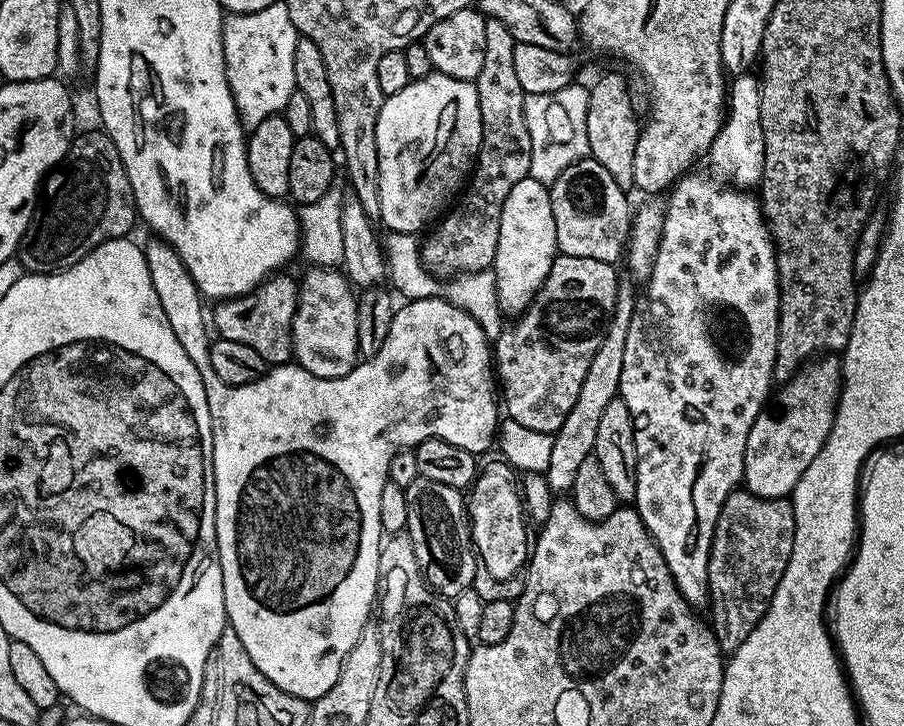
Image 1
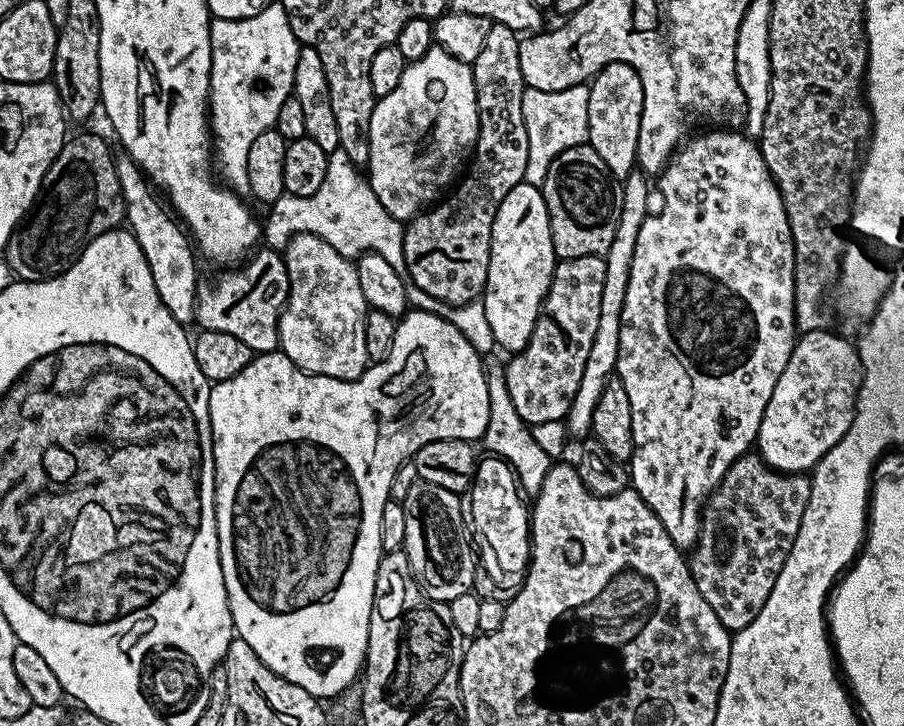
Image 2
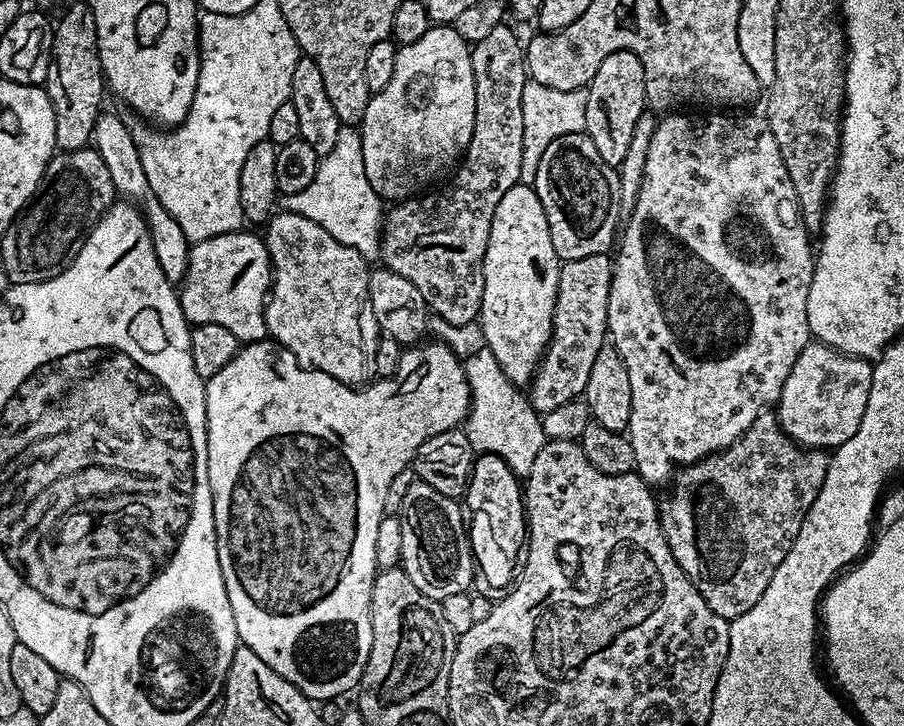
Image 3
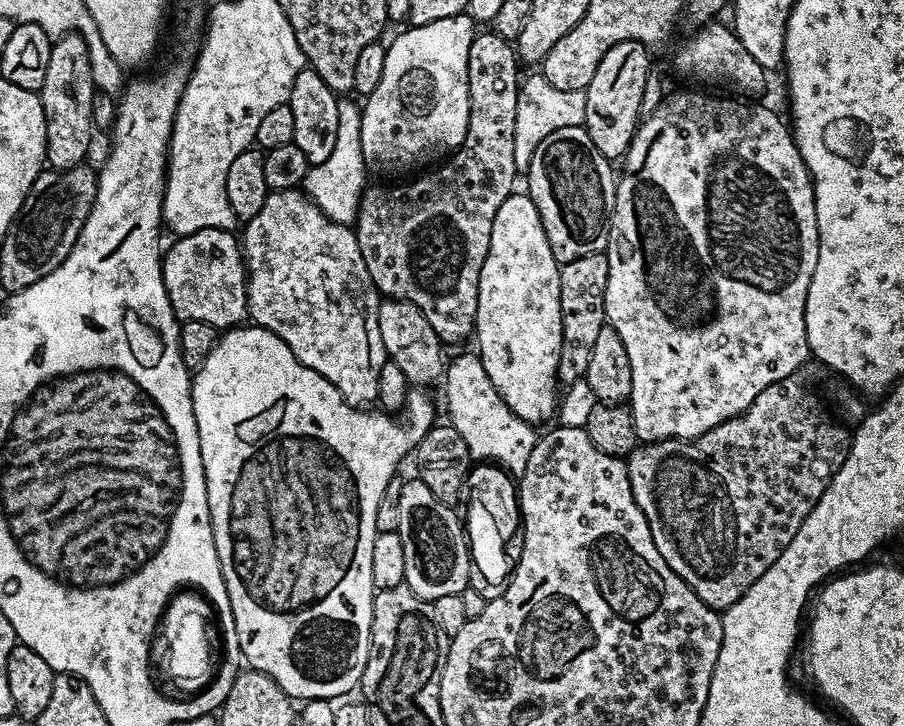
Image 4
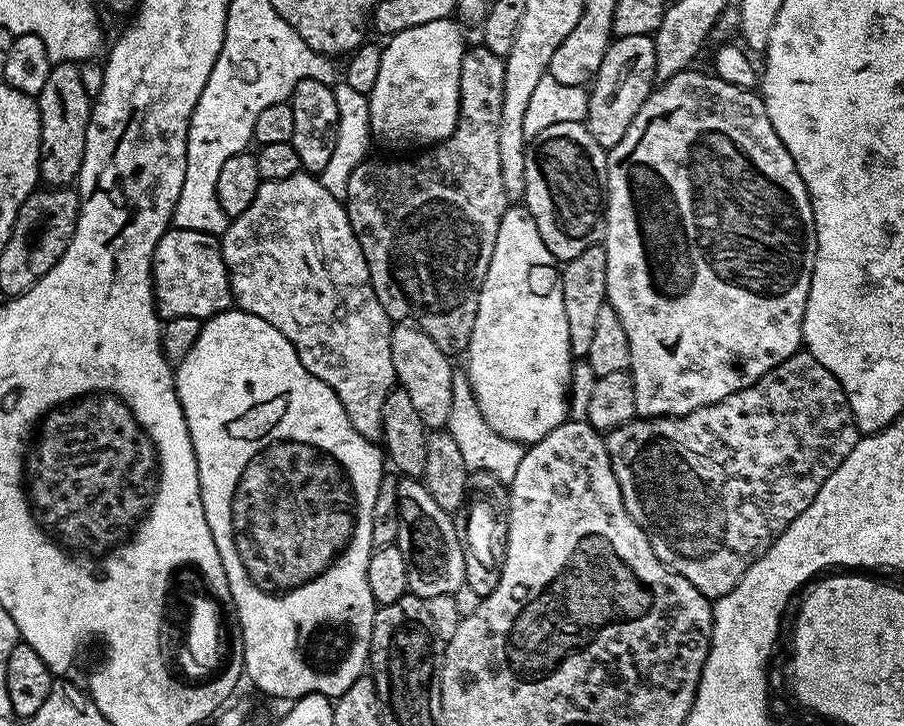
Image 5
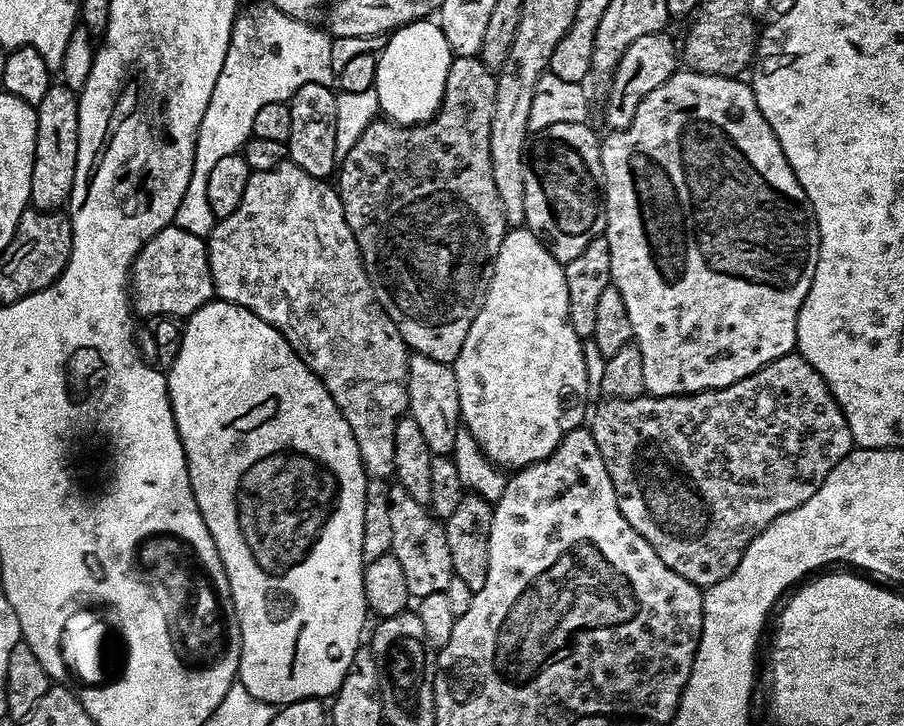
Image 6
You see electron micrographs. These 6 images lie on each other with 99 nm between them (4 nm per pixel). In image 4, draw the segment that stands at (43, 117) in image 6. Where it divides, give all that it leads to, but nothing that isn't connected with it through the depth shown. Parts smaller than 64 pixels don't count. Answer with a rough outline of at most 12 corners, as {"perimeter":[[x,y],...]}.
{"perimeter":[[55,37],[38,93],[46,164],[61,172],[92,148],[98,91],[86,42]]}

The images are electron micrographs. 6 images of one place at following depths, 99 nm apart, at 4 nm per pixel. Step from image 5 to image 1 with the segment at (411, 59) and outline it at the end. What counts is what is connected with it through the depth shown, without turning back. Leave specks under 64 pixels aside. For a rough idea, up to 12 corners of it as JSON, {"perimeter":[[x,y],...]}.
{"perimeter":[[475,83],[384,97],[380,220],[423,233],[476,167]]}

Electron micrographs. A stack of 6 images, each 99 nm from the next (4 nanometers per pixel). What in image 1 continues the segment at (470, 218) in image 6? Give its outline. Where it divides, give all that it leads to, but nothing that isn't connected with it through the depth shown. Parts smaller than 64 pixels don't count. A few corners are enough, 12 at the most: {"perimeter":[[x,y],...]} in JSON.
{"perimeter":[[486,19],[480,155],[423,237],[434,276],[491,269],[502,206],[528,176],[515,38]]}

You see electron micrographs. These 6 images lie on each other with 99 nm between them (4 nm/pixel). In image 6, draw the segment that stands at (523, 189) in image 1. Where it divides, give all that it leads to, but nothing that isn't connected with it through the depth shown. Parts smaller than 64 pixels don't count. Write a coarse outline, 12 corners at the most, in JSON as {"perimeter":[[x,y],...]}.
{"perimeter":[[508,228],[454,371],[501,469],[590,412],[564,265]]}

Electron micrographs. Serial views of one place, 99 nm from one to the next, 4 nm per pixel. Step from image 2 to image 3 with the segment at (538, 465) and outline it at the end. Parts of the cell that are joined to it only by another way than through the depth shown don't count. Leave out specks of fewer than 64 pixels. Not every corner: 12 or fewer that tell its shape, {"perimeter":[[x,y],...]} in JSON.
{"perimeter":[[487,347],[463,365],[472,449],[528,476],[548,440],[579,441],[581,398],[539,413]]}

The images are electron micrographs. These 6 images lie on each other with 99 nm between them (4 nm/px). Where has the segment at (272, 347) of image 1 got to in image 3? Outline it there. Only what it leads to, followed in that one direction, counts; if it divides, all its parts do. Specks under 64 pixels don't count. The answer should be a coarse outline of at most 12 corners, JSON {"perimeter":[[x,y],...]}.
{"perimeter":[[248,231],[191,245],[189,325],[268,336],[272,263]]}

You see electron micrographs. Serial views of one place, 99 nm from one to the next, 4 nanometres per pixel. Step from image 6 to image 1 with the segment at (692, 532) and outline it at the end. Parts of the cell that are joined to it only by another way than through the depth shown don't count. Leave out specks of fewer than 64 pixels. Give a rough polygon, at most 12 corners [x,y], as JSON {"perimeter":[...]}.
{"perimeter":[[734,491],[708,567],[710,627],[736,652],[794,550],[787,499]]}

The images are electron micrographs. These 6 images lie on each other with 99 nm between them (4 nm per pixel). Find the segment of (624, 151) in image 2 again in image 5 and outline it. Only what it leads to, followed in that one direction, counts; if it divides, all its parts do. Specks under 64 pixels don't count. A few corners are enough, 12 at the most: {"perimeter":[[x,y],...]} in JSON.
{"perimeter":[[656,41],[609,43],[588,94],[598,146],[622,142],[651,94]]}

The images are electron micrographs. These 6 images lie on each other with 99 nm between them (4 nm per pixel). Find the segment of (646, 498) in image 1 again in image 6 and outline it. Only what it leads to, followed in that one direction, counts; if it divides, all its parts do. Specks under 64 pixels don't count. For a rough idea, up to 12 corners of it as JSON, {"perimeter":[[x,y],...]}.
{"perimeter":[[751,83],[600,145],[650,396],[789,355],[816,215]]}

